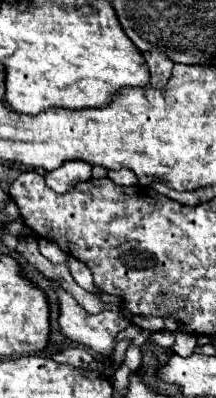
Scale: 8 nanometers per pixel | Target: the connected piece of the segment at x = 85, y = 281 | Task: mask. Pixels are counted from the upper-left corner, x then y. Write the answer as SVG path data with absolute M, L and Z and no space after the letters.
M70 258L70 260L68 260L68 266L70 266L72 278L76 280L78 286L82 286L86 292L100 294L100 288L94 284L92 272L90 272L90 268L88 268L84 262L80 262L80 260L76 260L76 258Z

